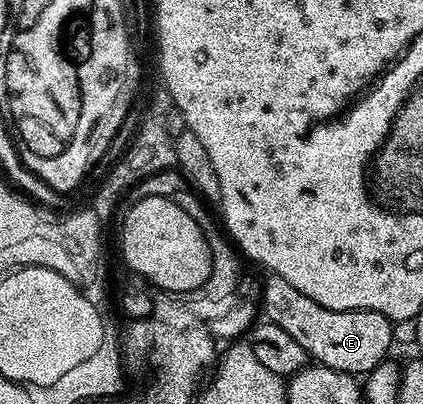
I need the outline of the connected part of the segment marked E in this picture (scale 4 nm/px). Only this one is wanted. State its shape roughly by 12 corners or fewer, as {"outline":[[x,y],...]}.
{"outline":[[269,277],[264,318],[354,377],[386,362],[383,313],[327,309]]}

